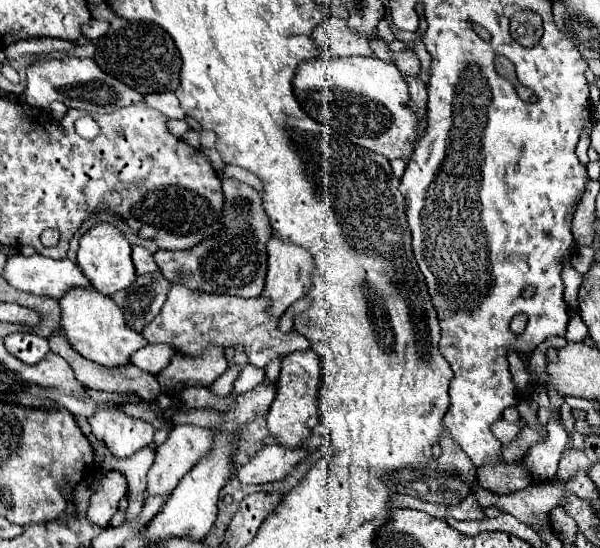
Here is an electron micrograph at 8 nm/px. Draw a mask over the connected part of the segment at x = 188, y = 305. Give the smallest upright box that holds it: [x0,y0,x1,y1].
[142,284,310,368]

